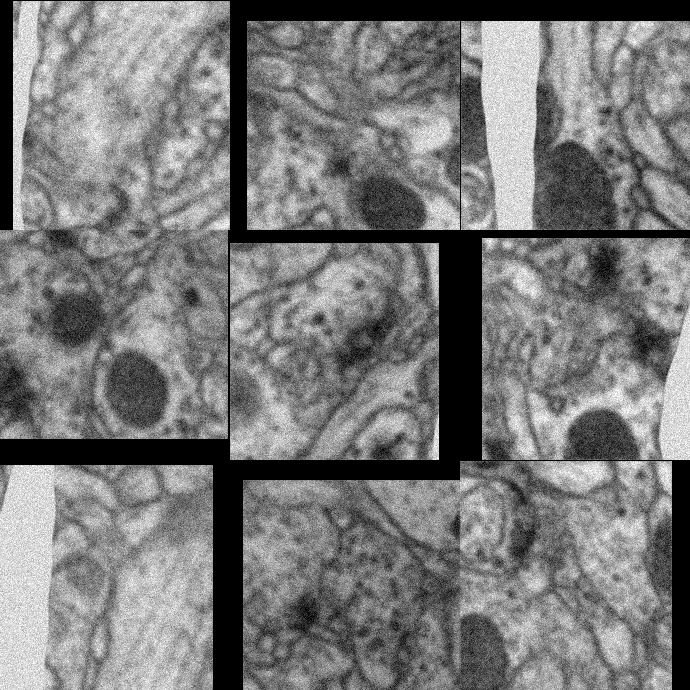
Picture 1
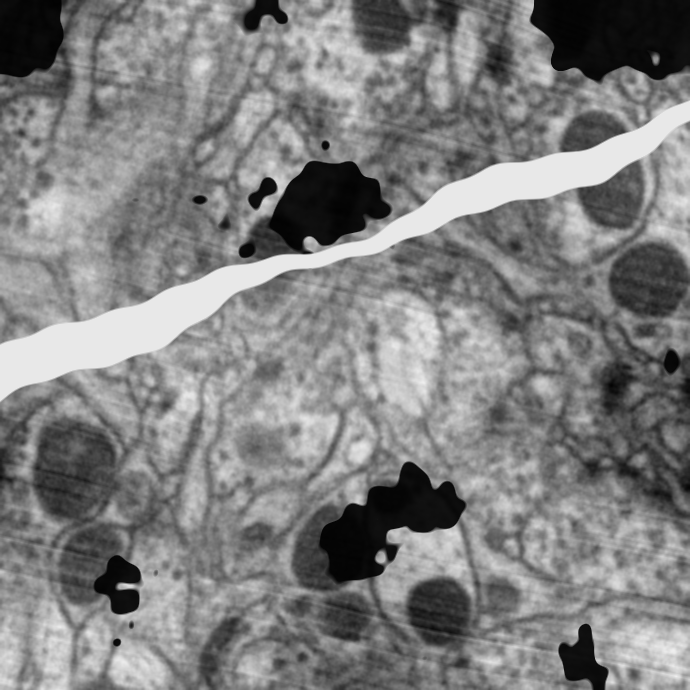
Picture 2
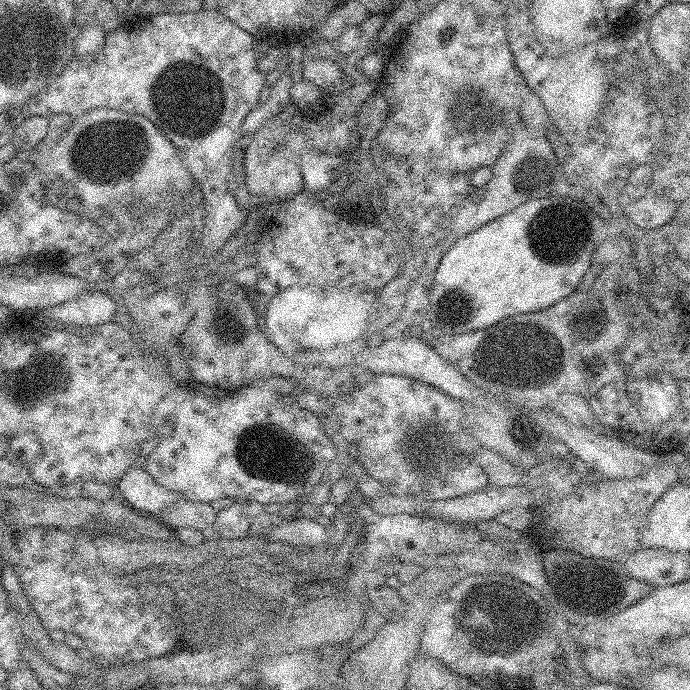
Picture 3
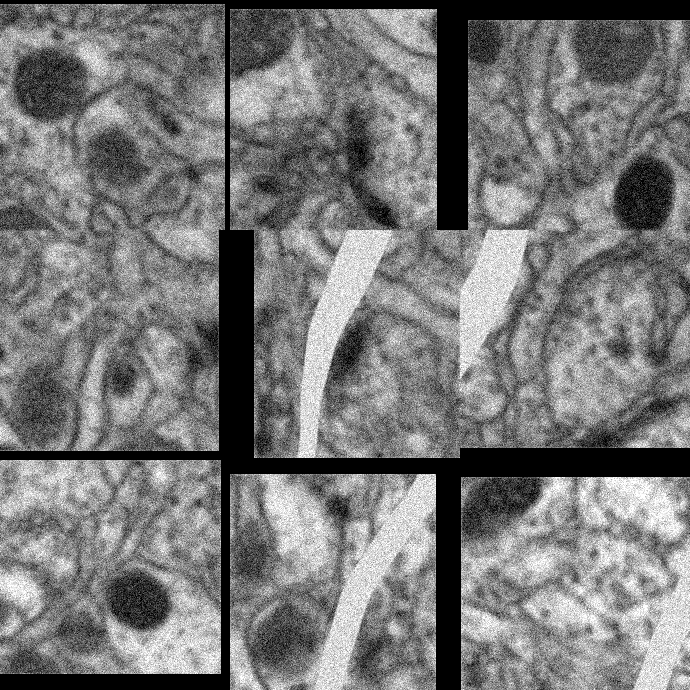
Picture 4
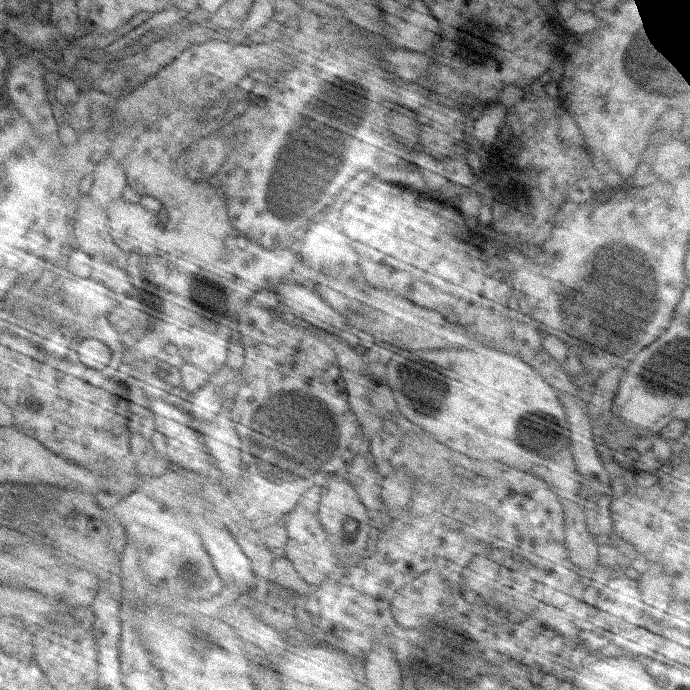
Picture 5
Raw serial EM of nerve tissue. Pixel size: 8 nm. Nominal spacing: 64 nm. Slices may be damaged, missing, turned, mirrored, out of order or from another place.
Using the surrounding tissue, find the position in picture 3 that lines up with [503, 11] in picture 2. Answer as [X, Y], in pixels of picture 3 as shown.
[0, 268]

